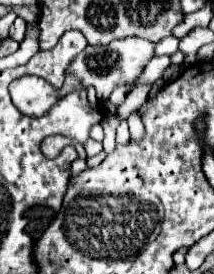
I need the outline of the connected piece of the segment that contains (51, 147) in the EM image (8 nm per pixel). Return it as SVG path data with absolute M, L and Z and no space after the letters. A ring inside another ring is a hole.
M51 135L51 137L43 139L43 143L41 143L41 151L43 151L43 155L45 155L47 159L55 159L55 157L61 153L61 149L63 149L65 145L73 145L78 156L81 147L83 147L82 144L73 141L73 139L67 139L67 137L63 137L63 135Z

